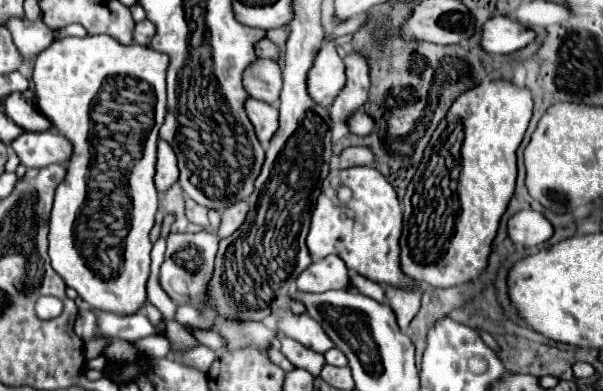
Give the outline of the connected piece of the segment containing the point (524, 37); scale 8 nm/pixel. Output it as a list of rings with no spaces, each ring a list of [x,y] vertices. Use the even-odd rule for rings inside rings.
[[[492,16],[482,26],[480,46],[488,54],[512,54],[530,44],[534,36],[536,34],[532,30],[526,30],[516,20],[510,20],[506,16]]]

